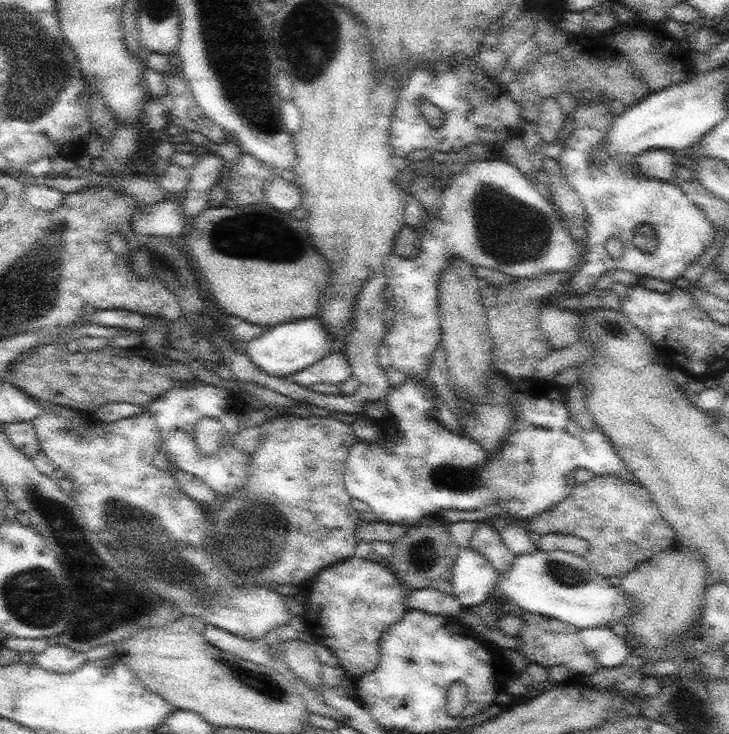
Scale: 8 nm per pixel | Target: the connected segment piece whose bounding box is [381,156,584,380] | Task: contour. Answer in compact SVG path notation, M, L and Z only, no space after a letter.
M502 156L492 160L470 161L467 167L454 175L448 187L443 189L443 203L435 214L429 215L430 221L418 229L421 234L419 253L414 258L400 259L390 267L381 271L386 275L389 295L389 330L384 345L390 350L392 366L407 378L429 378L430 362L434 360L434 352L442 341L442 315L440 315L440 293L437 284L442 271L450 259L458 257L466 259L474 268L482 266L496 268L523 279L534 278L540 273L569 274L583 261L584 248L580 246L560 220L558 211L551 199L545 199L538 193L536 186L520 169Z

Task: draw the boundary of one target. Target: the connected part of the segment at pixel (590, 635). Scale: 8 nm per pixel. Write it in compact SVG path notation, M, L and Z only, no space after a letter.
M608 626L581 629L580 636L582 642L596 653L603 667L620 666L631 653L626 639L614 634Z

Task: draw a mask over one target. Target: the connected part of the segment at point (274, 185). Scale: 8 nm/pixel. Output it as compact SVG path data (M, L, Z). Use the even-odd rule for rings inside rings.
M280 175L268 179L263 184L266 202L276 210L290 212L302 204L301 192L297 183L285 180Z

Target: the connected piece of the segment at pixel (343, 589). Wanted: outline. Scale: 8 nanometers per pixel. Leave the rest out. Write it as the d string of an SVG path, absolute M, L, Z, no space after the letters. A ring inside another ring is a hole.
M352 557L315 576L302 616L312 637L332 650L340 660L340 668L358 678L379 665L380 639L406 611L409 611L407 594L392 568L376 557Z

